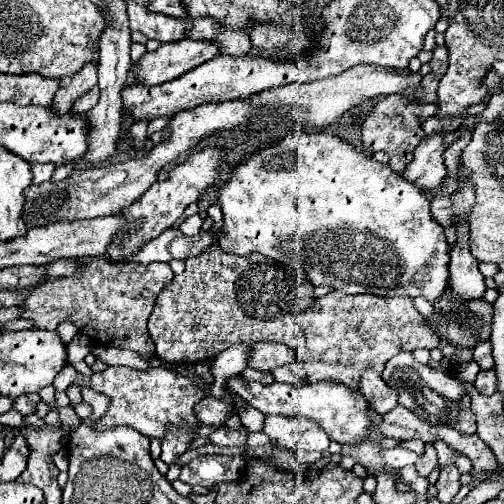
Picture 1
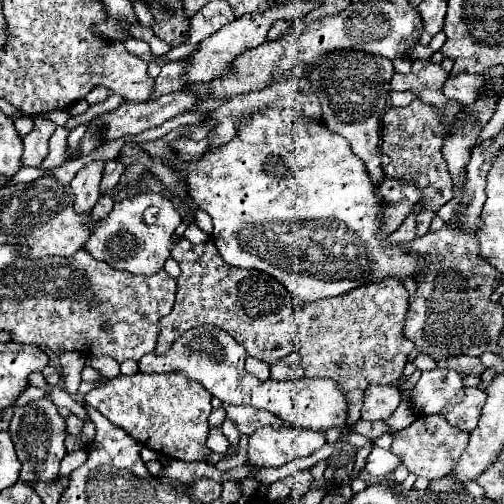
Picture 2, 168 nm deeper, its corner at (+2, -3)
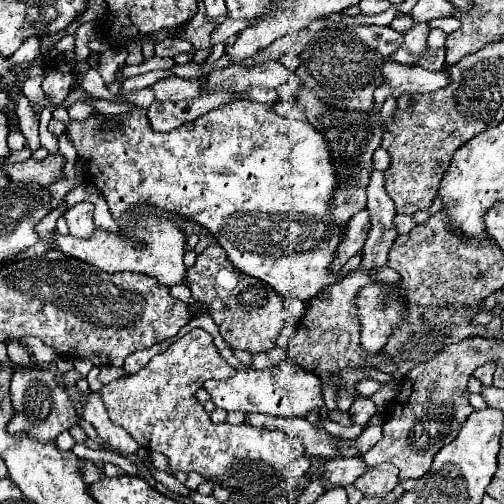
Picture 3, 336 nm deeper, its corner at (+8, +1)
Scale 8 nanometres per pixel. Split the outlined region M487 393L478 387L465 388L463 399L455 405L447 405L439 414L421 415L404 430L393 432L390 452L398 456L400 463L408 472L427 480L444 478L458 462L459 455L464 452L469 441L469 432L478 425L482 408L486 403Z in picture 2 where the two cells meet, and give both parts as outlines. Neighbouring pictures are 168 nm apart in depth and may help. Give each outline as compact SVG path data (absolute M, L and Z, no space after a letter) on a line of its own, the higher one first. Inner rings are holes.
M478 387L465 388L463 399L458 400L455 405L447 405L441 413L450 424L469 433L478 425L486 399L485 390L480 390Z
M442 413L418 414L410 426L391 435L394 441L390 452L398 456L400 463L406 466L409 473L412 472L417 477L424 477L429 481L447 476L469 441L469 433L450 424Z

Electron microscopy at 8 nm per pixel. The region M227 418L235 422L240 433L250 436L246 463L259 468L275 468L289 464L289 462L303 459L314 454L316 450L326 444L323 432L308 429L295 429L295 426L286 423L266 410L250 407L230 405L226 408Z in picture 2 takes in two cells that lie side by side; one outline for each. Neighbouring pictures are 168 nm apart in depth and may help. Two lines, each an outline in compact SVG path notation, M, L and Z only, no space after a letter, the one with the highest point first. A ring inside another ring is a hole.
M230 405L226 408L227 418L235 422L235 426L240 433L251 436L253 432L257 432L262 427L289 427L295 429L295 426L286 423L285 420L278 418L267 412L266 410L250 407Z
M262 427L248 440L246 463L275 468L314 454L326 444L323 432L285 427Z

